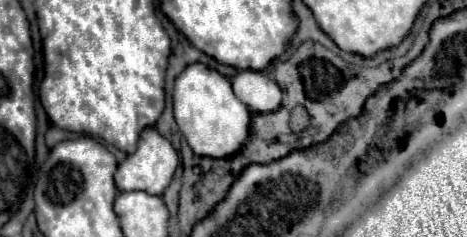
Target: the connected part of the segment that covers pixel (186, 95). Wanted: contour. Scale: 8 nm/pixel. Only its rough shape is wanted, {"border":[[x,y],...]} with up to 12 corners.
{"border":[[201,63],[175,79],[177,127],[195,155],[231,157],[251,111]]}

